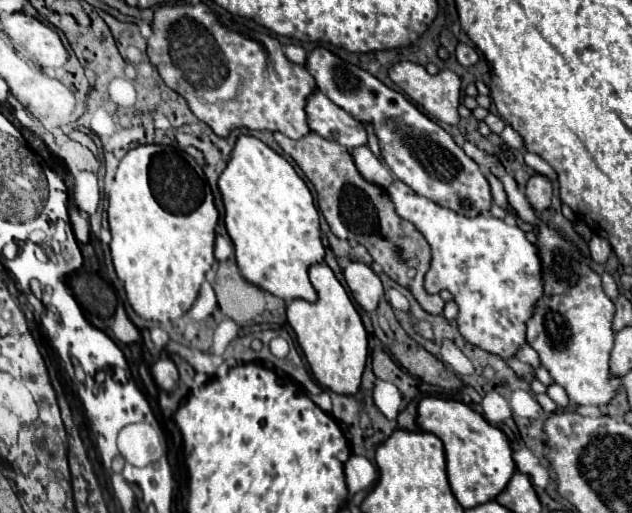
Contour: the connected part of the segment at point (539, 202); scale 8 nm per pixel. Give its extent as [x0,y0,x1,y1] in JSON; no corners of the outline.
[527,175,553,213]

